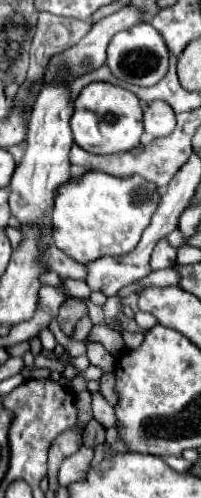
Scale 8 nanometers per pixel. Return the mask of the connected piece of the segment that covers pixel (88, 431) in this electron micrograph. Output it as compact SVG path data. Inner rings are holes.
M91 419L87 423L85 431L83 431L83 445L85 447L95 447L95 445L99 445L103 441L105 441L105 427L99 421Z

